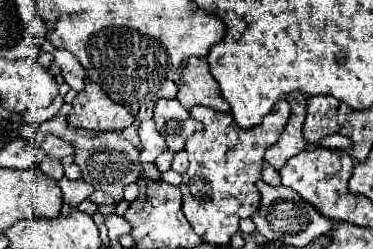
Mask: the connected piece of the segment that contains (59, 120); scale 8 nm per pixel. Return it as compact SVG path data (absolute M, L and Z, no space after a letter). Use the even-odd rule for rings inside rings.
M63 114L53 116L51 120L43 122L39 126L39 130L43 134L53 134L65 142L69 142L75 150L73 160L75 164L81 168L83 180L93 184L97 190L103 190L107 194L111 194L115 198L115 202L119 202L123 198L123 186L131 184L137 180L141 166L139 166L139 150L129 144L129 140L125 140L119 132L89 132L85 128L75 128L71 126Z

